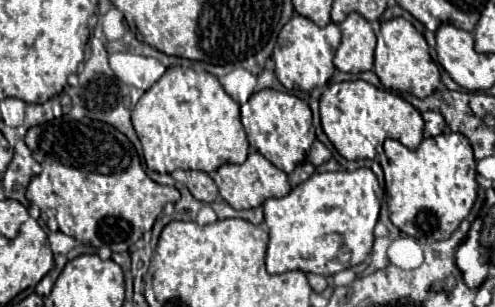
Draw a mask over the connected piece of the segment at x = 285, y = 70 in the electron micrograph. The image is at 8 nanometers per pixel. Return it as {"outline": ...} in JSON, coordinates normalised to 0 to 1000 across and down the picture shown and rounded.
{"outline":[[[590,52],[590,65],[570,91],[562,111],[558,156],[549,189],[558,202],[558,248],[574,274],[578,293],[634,293],[659,280],[675,241],[675,176],[687,150],[687,91],[683,78],[667,72],[659,91],[638,85],[630,65],[614,52]]]}

